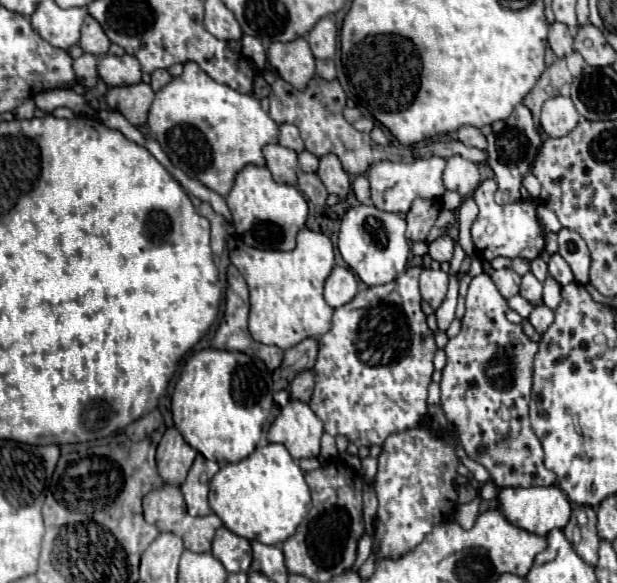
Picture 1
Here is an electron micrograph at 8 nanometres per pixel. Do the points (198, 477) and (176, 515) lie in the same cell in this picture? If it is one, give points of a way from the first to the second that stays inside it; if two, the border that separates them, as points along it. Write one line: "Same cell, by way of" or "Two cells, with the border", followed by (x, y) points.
Two cells, with the border (180, 486), (184, 497), (185, 508), (186, 510), (188, 510), (190, 516), (207, 516), (210, 515), (212, 512)

